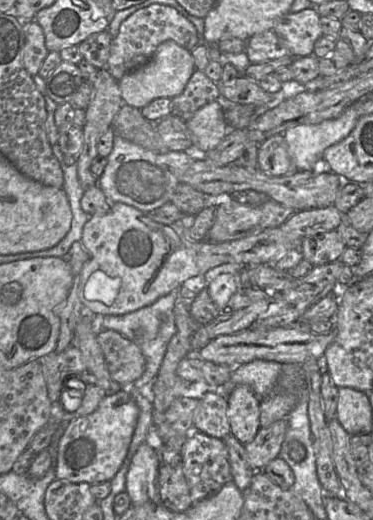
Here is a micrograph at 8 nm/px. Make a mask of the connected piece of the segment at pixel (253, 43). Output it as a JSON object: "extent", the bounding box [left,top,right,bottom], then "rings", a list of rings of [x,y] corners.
{"extent":[245,30,291,64],"rings":[[[272,30],[248,39],[245,52],[251,64],[266,63],[291,56],[290,50]]]}

